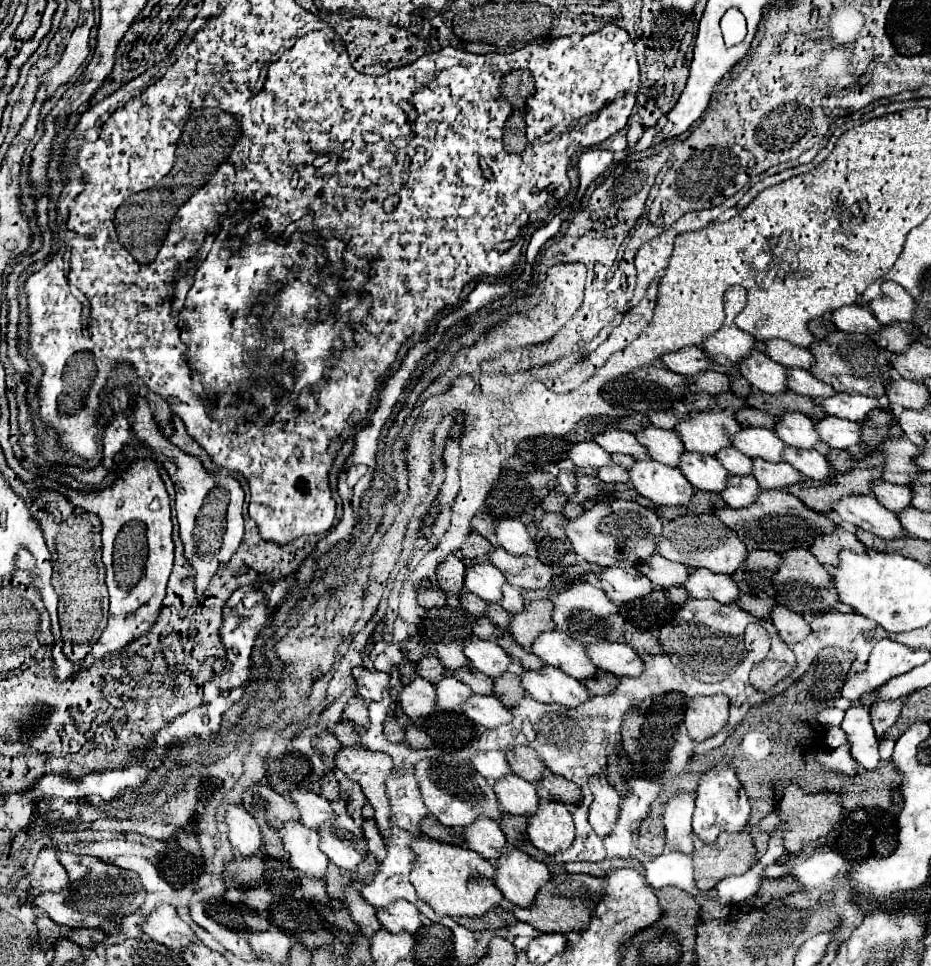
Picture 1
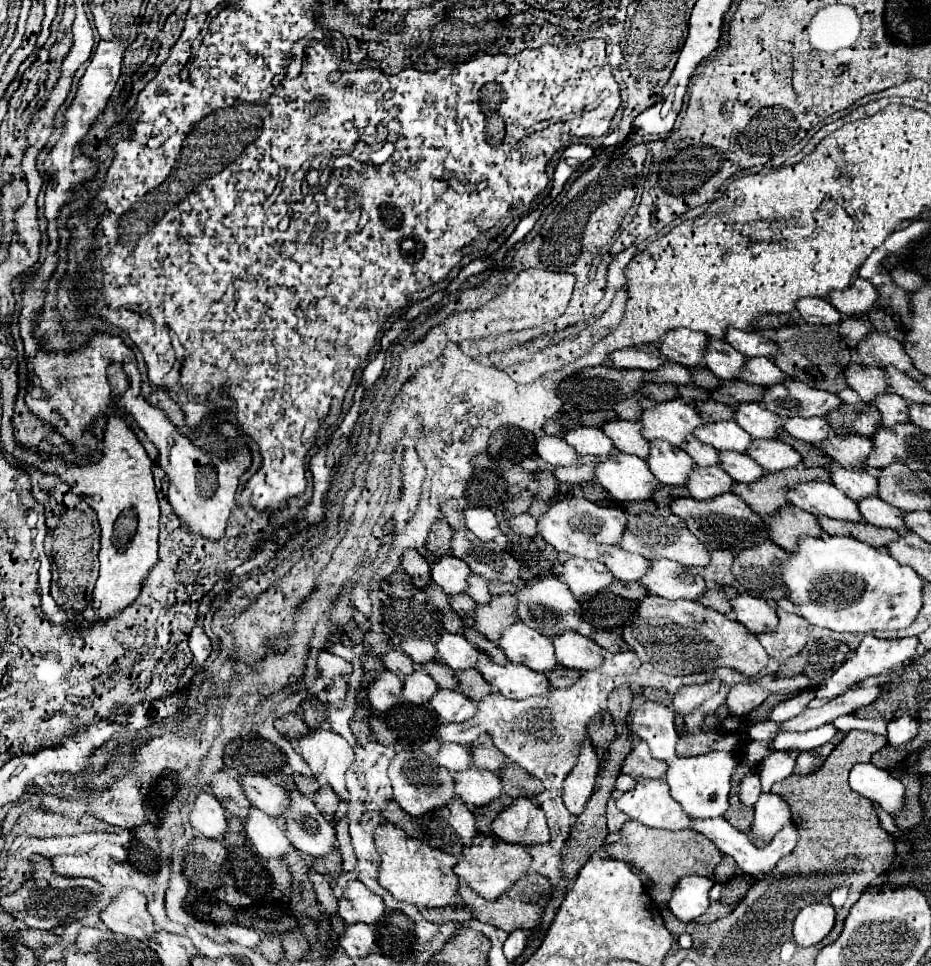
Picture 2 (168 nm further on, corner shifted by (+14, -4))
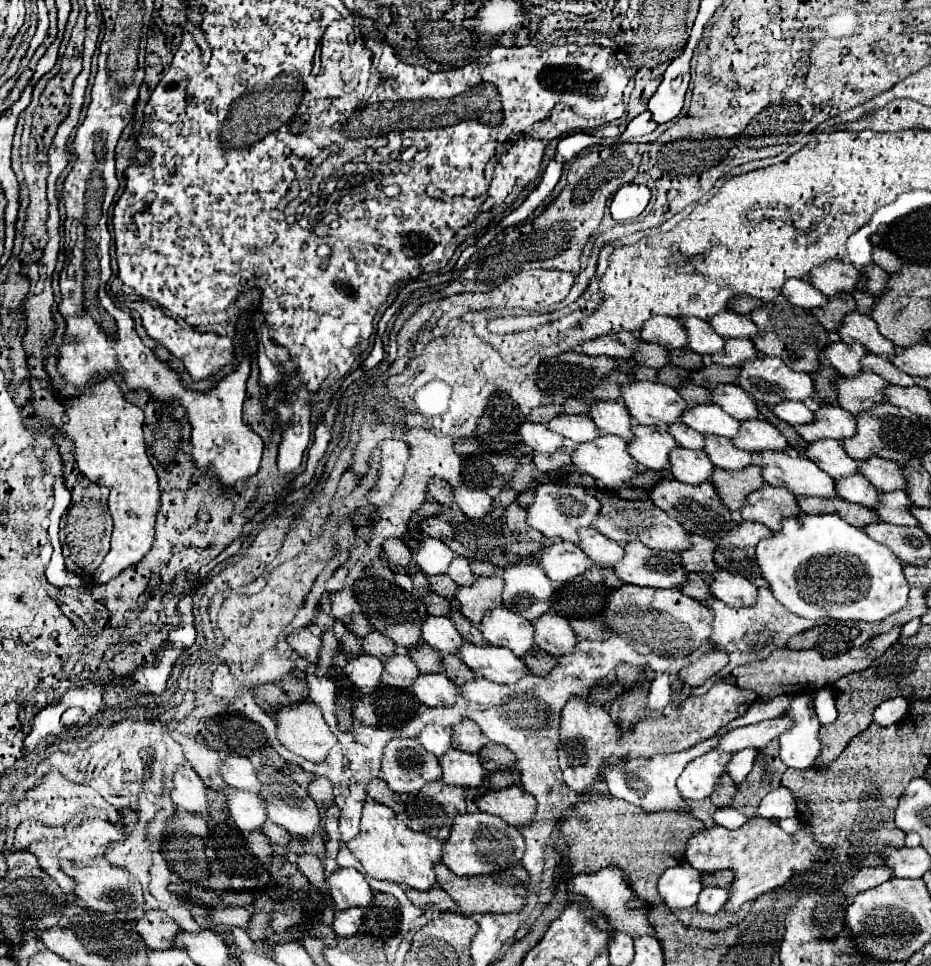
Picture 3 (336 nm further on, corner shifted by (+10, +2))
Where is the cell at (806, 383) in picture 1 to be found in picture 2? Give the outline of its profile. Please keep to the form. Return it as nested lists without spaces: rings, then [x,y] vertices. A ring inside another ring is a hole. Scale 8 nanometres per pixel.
[[[761,356],[761,360],[749,360],[745,374],[741,374],[741,380],[769,388],[775,384],[783,384],[787,380],[787,376],[777,368],[777,364],[773,360]]]

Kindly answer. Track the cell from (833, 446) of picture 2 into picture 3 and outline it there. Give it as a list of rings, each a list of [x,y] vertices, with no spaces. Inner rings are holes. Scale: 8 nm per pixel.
[[[823,404],[815,412],[815,420],[811,424],[799,426],[797,432],[805,442],[815,442],[821,438],[841,440],[845,436],[853,436],[855,422],[853,422],[853,414],[843,410],[841,406]]]

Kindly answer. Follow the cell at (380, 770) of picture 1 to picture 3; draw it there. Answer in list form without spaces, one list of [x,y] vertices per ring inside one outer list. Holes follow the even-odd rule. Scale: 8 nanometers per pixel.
[[[295,702],[277,710],[277,740],[291,752],[321,762],[335,746],[335,736],[313,702]]]

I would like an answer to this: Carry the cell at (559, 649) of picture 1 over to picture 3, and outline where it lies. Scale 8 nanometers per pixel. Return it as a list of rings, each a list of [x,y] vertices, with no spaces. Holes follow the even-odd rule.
[[[493,608],[485,612],[483,620],[477,624],[483,638],[489,644],[509,648],[515,656],[523,656],[533,650],[533,626],[529,620],[513,614],[505,608]]]

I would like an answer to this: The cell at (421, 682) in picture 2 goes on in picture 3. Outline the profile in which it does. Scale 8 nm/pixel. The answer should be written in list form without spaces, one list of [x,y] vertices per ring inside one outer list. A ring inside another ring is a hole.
[[[393,654],[383,668],[381,682],[387,686],[397,686],[397,688],[409,688],[413,684],[413,678],[417,678],[419,668],[407,654]]]

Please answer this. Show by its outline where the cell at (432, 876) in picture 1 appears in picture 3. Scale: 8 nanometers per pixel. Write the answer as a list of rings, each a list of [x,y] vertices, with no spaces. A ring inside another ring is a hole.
[[[367,800],[363,804],[361,814],[361,834],[357,834],[351,842],[347,842],[347,848],[363,864],[369,876],[377,880],[405,884],[415,890],[431,890],[435,886],[433,864],[439,862],[443,846],[439,840],[407,828],[401,820],[397,820],[397,816],[389,806]]]

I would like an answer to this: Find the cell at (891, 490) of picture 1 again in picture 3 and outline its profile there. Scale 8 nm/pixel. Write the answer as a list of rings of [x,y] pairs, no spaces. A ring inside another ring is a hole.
[[[823,438],[823,440],[811,442],[807,446],[805,454],[831,478],[843,478],[845,474],[859,472],[857,462],[853,458],[849,458],[845,454],[845,450],[841,450],[841,442],[837,442],[837,440]]]

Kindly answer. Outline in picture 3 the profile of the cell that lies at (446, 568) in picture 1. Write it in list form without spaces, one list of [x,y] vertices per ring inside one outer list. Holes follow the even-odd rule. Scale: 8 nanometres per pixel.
[[[387,538],[383,544],[381,544],[381,550],[387,556],[389,564],[391,566],[397,566],[397,568],[405,568],[413,558],[411,558],[411,550],[403,544],[403,540],[399,538]]]

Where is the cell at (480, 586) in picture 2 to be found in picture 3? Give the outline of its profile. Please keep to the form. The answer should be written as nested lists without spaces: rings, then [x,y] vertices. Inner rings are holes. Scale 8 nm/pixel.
[[[455,556],[449,564],[449,570],[447,574],[451,576],[453,582],[457,582],[459,586],[471,586],[473,584],[473,572],[469,568],[469,562],[463,558],[463,556]]]

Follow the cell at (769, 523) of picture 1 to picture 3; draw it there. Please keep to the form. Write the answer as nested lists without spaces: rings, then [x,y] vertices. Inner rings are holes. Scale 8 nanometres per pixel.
[[[661,480],[649,490],[649,498],[657,508],[661,508],[665,514],[669,514],[669,518],[681,522],[681,526],[691,534],[701,534],[701,536],[713,538],[713,536],[721,536],[721,534],[729,532],[729,526],[731,526],[729,510],[723,508],[721,498],[715,492],[711,482],[691,486],[691,484],[681,484],[677,480]]]

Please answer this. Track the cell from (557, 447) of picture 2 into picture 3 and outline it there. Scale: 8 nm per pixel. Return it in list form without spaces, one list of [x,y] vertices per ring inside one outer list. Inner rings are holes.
[[[523,422],[519,428],[519,436],[533,452],[541,452],[541,454],[553,454],[563,446],[561,434],[551,432],[543,424]]]

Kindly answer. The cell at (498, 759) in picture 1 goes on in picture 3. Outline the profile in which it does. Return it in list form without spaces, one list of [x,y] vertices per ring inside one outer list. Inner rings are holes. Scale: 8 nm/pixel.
[[[427,724],[419,734],[417,738],[421,740],[423,748],[435,756],[439,754],[445,754],[445,750],[451,748],[451,738],[449,738],[449,730],[445,730],[443,726],[439,724]]]

